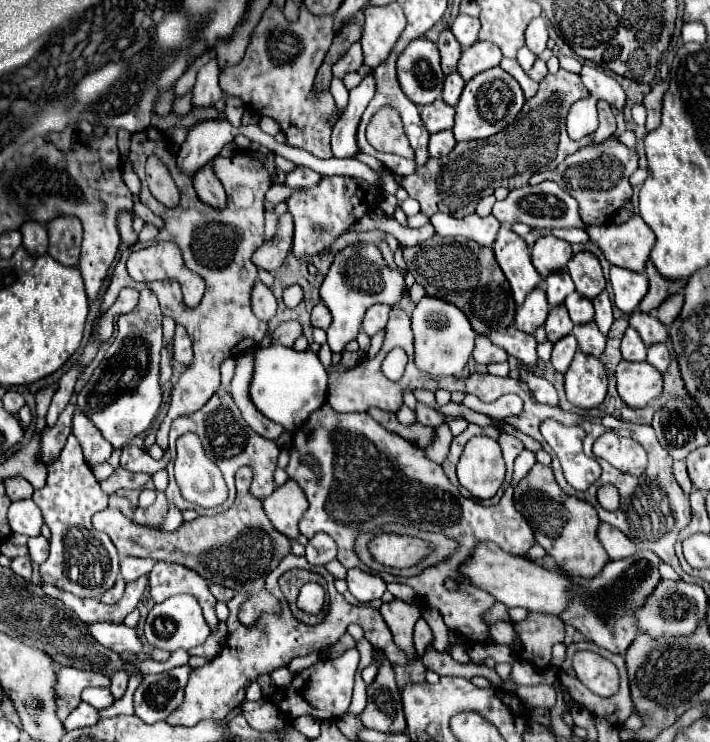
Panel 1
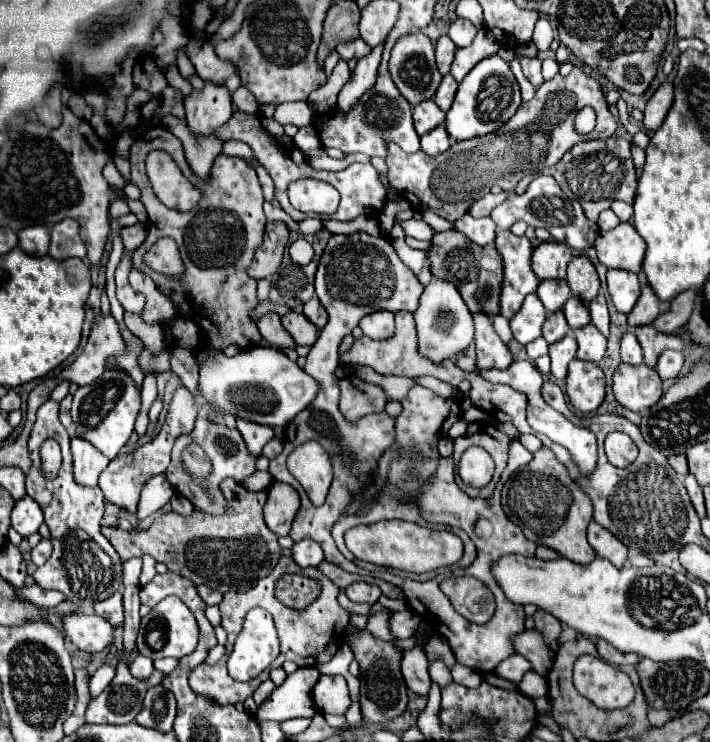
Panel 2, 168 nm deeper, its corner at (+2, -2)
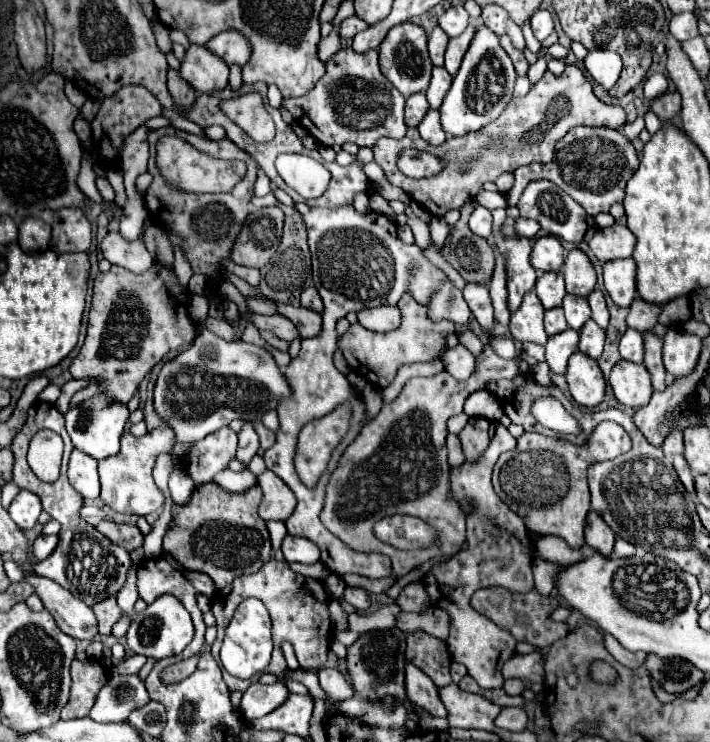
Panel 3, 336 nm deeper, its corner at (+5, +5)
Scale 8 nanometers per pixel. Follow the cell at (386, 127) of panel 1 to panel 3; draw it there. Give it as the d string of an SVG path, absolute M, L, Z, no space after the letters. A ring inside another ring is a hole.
M566 65L560 77L546 71L542 79L536 85L532 85L528 95L512 99L496 121L492 121L490 125L482 127L476 133L450 137L444 145L432 147L420 139L416 129L408 129L406 137L400 141L386 139L386 137L378 139L372 151L374 151L374 161L384 169L392 185L404 189L430 215L442 217L446 211L460 209L468 199L476 197L476 193L482 189L482 183L496 181L502 173L512 173L520 165L528 165L536 161L548 163L554 157L554 145L570 129L578 125L620 129L624 123L626 123L626 113L622 107L606 105L594 95L586 69L576 65ZM406 149L438 155L440 159L446 159L446 167L440 171L440 175L434 177L424 177L424 179L408 177L398 169L398 155Z

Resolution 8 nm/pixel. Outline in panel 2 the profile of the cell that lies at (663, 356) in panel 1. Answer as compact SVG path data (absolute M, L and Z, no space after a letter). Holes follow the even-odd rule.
M665 350L659 356L659 362L657 362L655 370L663 380L667 380L667 378L677 378L681 368L683 368L683 354L681 352L673 352L673 350Z

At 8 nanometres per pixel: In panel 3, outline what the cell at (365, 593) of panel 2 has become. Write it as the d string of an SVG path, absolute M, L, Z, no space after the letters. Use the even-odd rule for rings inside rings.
M346 587L342 599L346 603L354 605L356 611L366 611L370 607L370 593L368 591L362 591L360 587Z

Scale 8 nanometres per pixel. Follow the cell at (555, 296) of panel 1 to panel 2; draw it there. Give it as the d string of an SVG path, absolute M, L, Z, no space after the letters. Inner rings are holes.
M543 280L537 288L537 296L547 312L557 312L571 298L567 280Z

